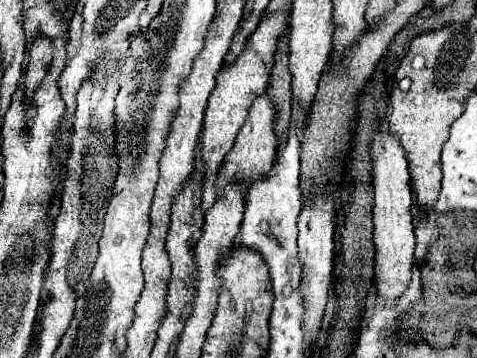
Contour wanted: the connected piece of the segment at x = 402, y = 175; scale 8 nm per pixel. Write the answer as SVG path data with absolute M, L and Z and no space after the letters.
M376 132L372 142L372 160L374 160L374 286L376 294L386 304L396 304L398 298L406 292L412 266L414 266L414 226L412 226L412 190L410 190L410 174L408 160L396 136L390 132Z

